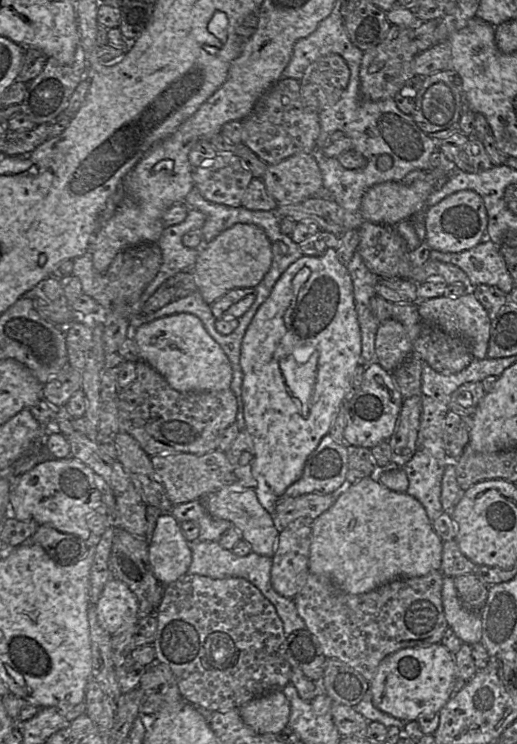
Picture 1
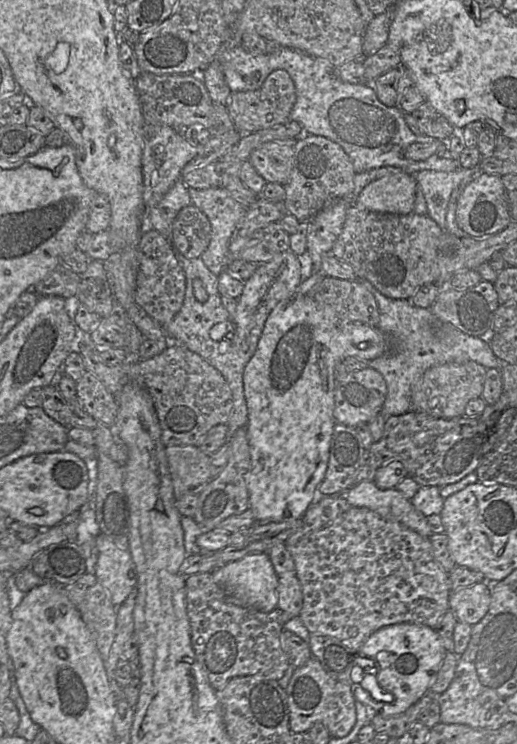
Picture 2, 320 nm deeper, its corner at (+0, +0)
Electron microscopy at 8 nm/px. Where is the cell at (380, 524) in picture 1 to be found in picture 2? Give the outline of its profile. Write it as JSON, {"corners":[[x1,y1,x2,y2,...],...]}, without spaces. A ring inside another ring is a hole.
{"corners":[[363,481,348,489,345,499,352,506,372,510,384,518,403,524,423,537,430,538,432,535,427,517,396,488,380,489,374,481]]}

